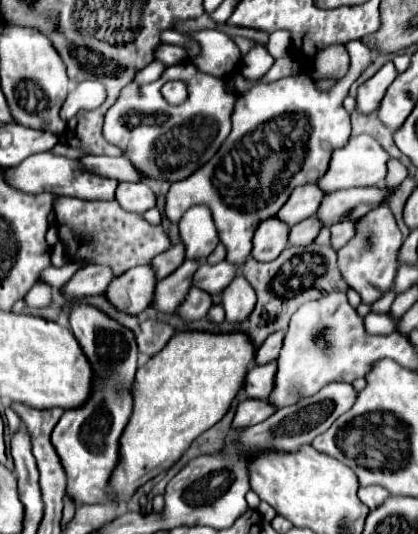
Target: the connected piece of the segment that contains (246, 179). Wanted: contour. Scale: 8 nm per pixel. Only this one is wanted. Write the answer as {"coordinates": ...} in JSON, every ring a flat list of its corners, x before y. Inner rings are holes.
{"coordinates":[[360,41,346,43,346,49,350,53,352,67,346,73,346,77,338,81,330,91,318,91,310,75,298,73,294,77,278,79,274,83,266,83,266,85,262,83,254,87,254,91,238,95,232,111,232,131,222,143,222,147,218,149,218,153,208,163,204,163,198,171,194,171,190,177,170,185,166,193,166,207,164,207,168,221,178,223,182,213,186,213,186,209,190,209,192,205,206,205,212,211,220,243,226,247,226,261,236,267,242,267,250,255,252,235,258,223,268,217,274,217,278,209,286,203,294,187,316,183,316,179,320,179,326,173,334,147,340,149,350,139,350,131,352,131,350,113,344,109,342,103,348,97,350,85,366,69,364,65,370,65,372,53]]}

